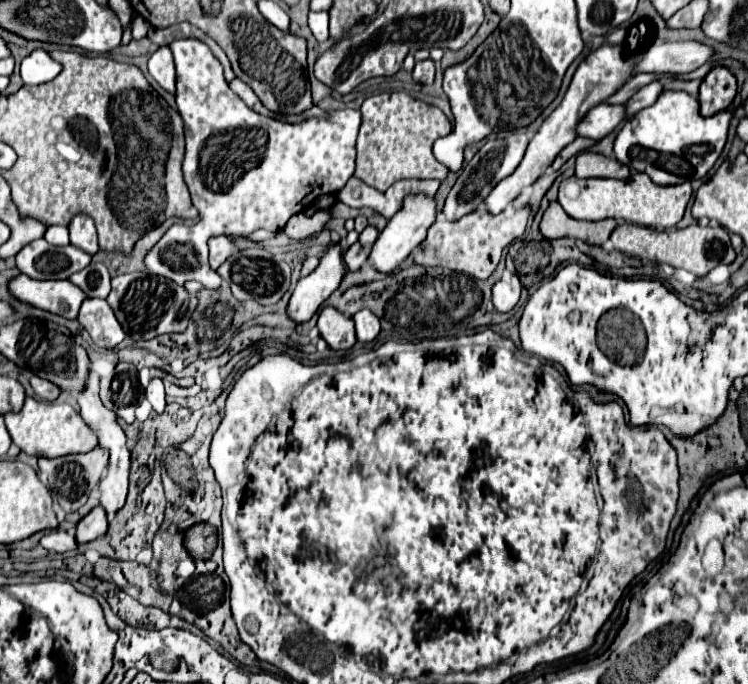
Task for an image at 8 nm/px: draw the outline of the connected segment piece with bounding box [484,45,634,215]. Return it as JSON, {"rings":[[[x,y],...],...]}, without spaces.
{"rings":[[[602,45],[598,47],[596,51],[592,51],[580,65],[578,69],[574,71],[574,77],[568,85],[568,91],[562,99],[562,103],[554,109],[554,113],[542,123],[538,135],[532,137],[528,149],[526,149],[526,155],[524,159],[520,161],[518,169],[502,179],[492,191],[490,195],[484,199],[484,205],[486,209],[492,213],[492,215],[498,215],[524,187],[532,185],[548,167],[550,163],[554,161],[554,157],[558,155],[558,151],[562,151],[564,145],[568,145],[570,141],[576,139],[574,135],[574,127],[578,125],[578,121],[586,115],[588,109],[592,109],[594,105],[602,103],[608,95],[612,95],[616,89],[620,89],[632,75],[632,65],[634,65],[634,57],[624,57],[622,55],[622,47],[620,45]]]}

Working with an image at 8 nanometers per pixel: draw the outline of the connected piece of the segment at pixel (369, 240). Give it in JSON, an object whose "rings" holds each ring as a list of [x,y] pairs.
{"rings":[[[368,225],[368,227],[360,233],[360,239],[358,239],[358,241],[368,249],[368,247],[372,247],[372,245],[374,245],[376,237],[378,237],[378,229],[376,229],[374,225]]]}

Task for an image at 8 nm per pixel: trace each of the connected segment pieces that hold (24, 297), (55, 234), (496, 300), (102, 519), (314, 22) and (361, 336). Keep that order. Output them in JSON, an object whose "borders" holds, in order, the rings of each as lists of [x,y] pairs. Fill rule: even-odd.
{"borders":[[[[18,275],[10,281],[10,291],[16,299],[30,303],[38,309],[76,319],[86,293],[74,287],[70,281],[34,281],[26,275]]],[[[52,225],[52,227],[46,231],[44,239],[46,239],[48,243],[52,243],[52,245],[68,245],[68,243],[70,243],[70,241],[68,241],[68,229],[62,227],[62,225]]],[[[516,275],[510,281],[504,281],[504,279],[496,281],[492,287],[492,303],[494,303],[496,311],[500,311],[500,313],[510,311],[520,299],[520,289],[522,287],[520,287],[520,281]]],[[[98,505],[76,525],[76,541],[78,541],[78,545],[90,543],[90,541],[102,537],[102,533],[106,533],[106,529],[108,529],[108,519],[106,519],[104,509]]],[[[326,11],[308,13],[308,27],[318,41],[326,41],[328,39],[328,13]]],[[[368,309],[358,311],[354,315],[354,323],[356,323],[356,339],[362,343],[372,341],[380,333],[380,319]]]]}

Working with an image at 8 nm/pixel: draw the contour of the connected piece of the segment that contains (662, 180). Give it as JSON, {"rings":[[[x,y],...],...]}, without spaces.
{"rings":[[[662,91],[654,105],[628,119],[614,139],[614,157],[626,167],[646,173],[656,185],[676,185],[704,177],[720,157],[732,113],[712,117],[698,113],[698,99],[684,91]]]}

